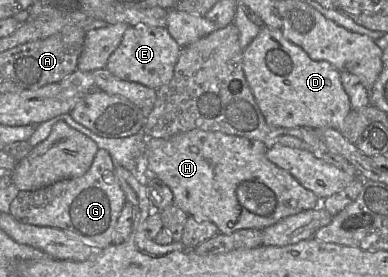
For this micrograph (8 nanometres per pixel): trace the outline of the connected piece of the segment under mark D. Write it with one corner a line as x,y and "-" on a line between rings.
264,26
243,50
243,71
255,100
271,127
338,129
351,111
350,97
340,78
340,72
327,61
314,61
298,45
287,40
281,31

